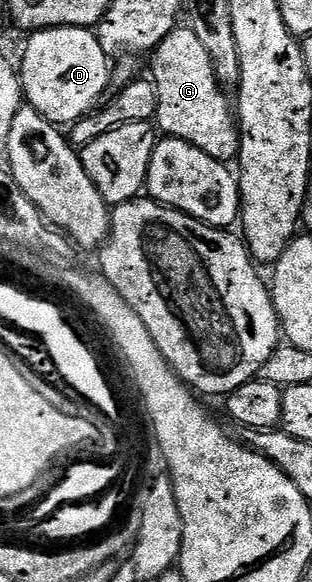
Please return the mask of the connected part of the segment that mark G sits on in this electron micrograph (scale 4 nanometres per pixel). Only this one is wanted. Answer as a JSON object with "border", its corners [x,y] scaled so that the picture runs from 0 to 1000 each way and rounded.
{"border":[[[564,45],[538,62],[497,81],[484,98],[490,100],[484,103],[484,124],[478,124],[478,131],[481,136],[497,139],[497,146],[503,148],[503,196],[497,198],[494,211],[503,215],[506,225],[519,229],[526,235],[554,241],[590,241],[619,251],[631,251],[631,258],[657,258],[657,265],[670,265],[670,271],[683,271],[686,275],[708,275],[718,278],[750,277],[766,266],[766,216],[760,211],[760,199],[747,191],[744,174],[740,179],[728,174],[728,170],[734,170],[731,160],[705,149],[689,132],[686,113],[670,100],[670,91],[657,86],[654,76],[631,65],[631,58],[622,57],[622,52],[606,45]]]}

